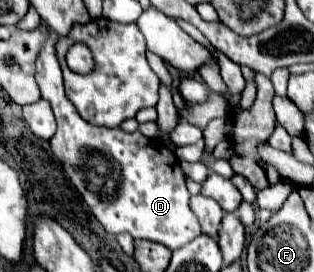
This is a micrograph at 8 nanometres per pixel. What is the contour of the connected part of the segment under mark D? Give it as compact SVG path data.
M43 23L43 27L47 29L47 41L39 49L35 79L41 87L43 99L47 99L51 103L55 119L57 119L57 133L51 139L51 151L61 161L67 177L71 179L75 189L81 193L81 197L89 205L91 213L105 227L105 231L109 231L113 235L127 231L127 233L131 233L133 239L155 241L155 243L169 247L171 251L193 241L197 235L201 235L201 227L199 227L195 213L189 207L191 195L185 187L185 175L181 173L179 159L167 149L165 143L161 143L157 139L147 139L139 131L127 133L119 127L117 129L103 129L103 127L91 125L85 119L81 119L75 105L71 105L71 101L65 95L63 75L61 75L61 67L59 67L57 53L55 53L55 43L57 43L59 35L53 29L49 29L45 23Z

